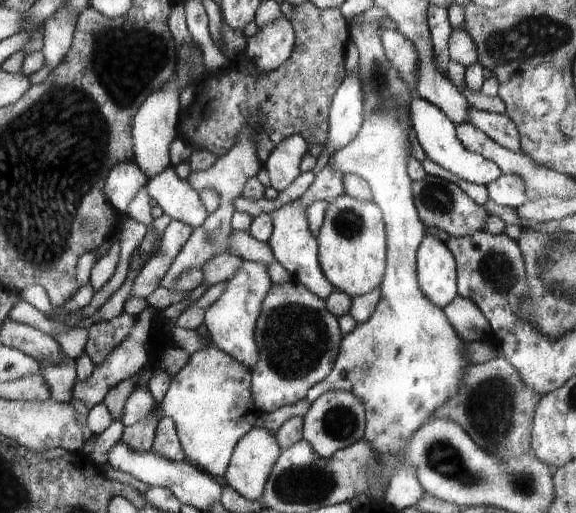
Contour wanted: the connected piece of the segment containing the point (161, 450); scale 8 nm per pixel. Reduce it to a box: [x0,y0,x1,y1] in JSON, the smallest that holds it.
[151,415,187,462]

